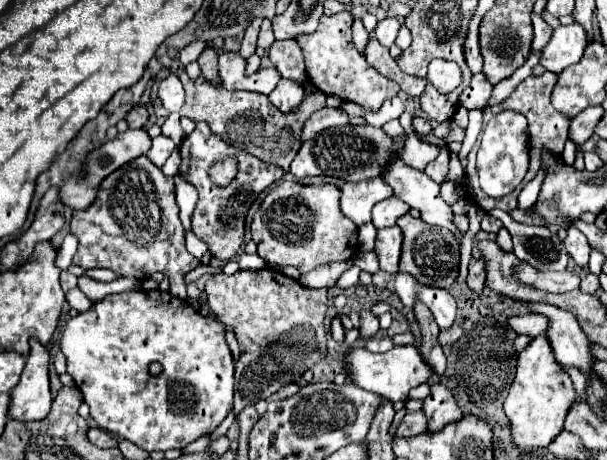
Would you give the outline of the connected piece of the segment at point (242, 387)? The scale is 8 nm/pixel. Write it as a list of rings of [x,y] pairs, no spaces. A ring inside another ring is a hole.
[[[262,268],[262,270],[240,270],[232,276],[218,274],[206,282],[208,306],[218,322],[230,326],[240,344],[240,360],[236,362],[234,372],[234,410],[236,414],[244,406],[252,406],[260,400],[266,400],[270,394],[278,392],[282,386],[290,382],[298,382],[300,376],[312,368],[316,362],[328,356],[326,350],[320,350],[312,332],[306,330],[308,322],[304,320],[324,320],[328,296],[326,288],[306,288],[300,282],[284,276],[276,268]]]

